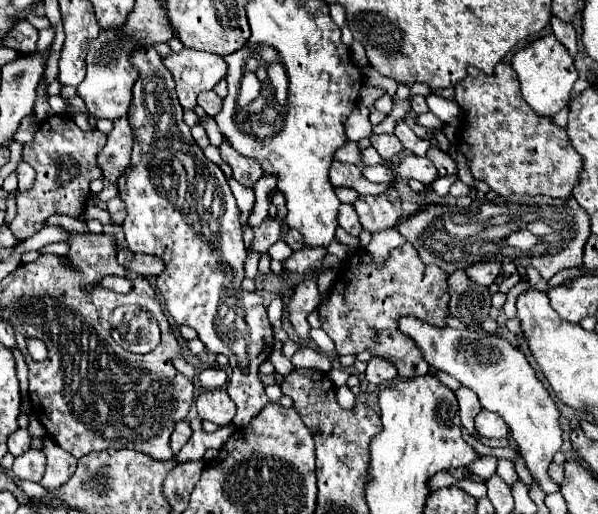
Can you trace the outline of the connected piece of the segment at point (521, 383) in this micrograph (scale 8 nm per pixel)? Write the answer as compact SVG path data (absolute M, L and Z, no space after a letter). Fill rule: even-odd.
M403 316L399 320L399 328L423 350L423 356L431 368L455 376L463 386L471 388L479 396L483 408L497 412L507 422L511 428L511 438L517 442L533 480L545 494L557 492L559 486L551 480L547 468L563 442L563 428L559 422L561 412L545 384L537 378L527 356L517 346L509 344L509 340L483 330L435 328L413 316Z

